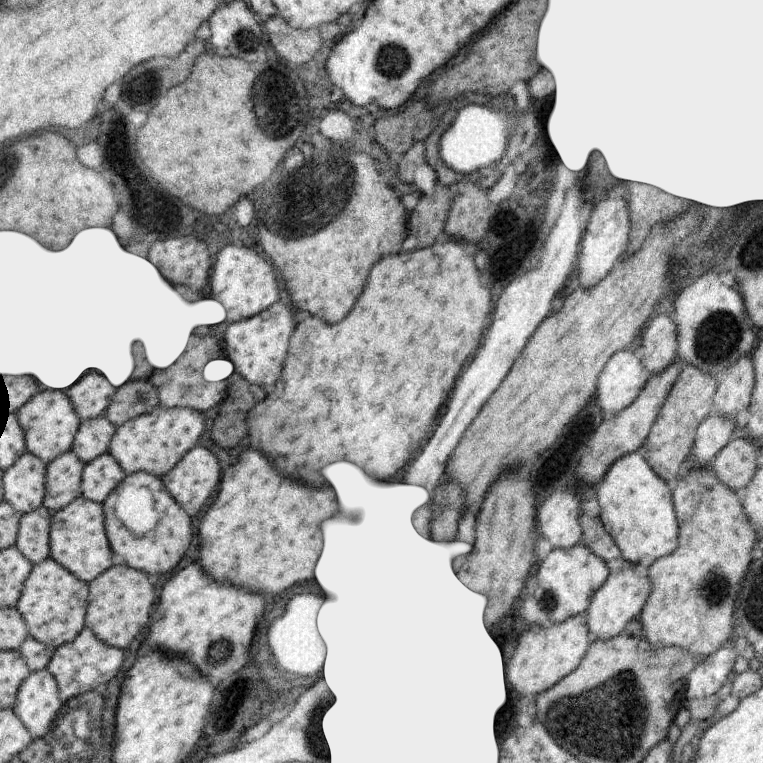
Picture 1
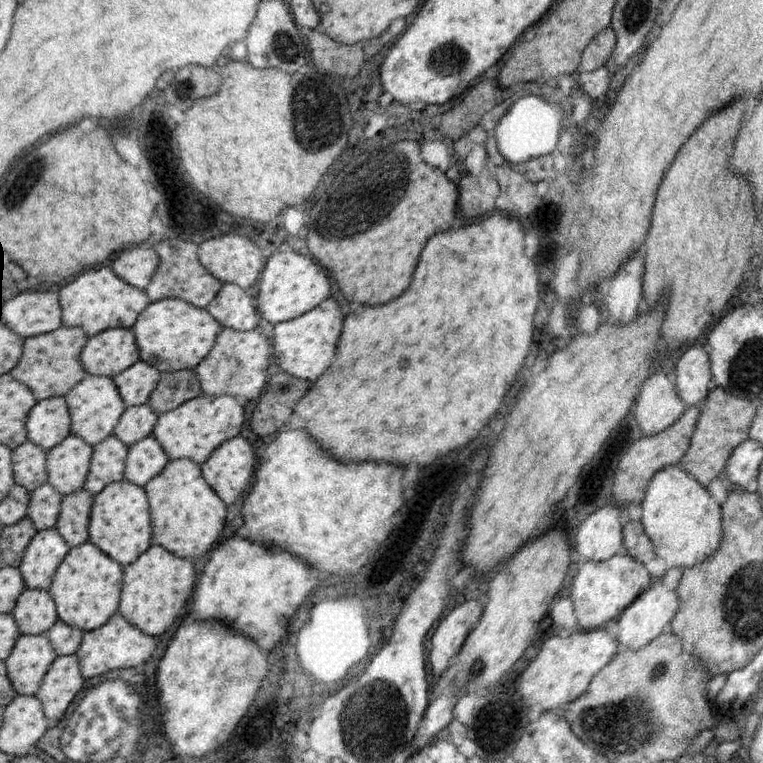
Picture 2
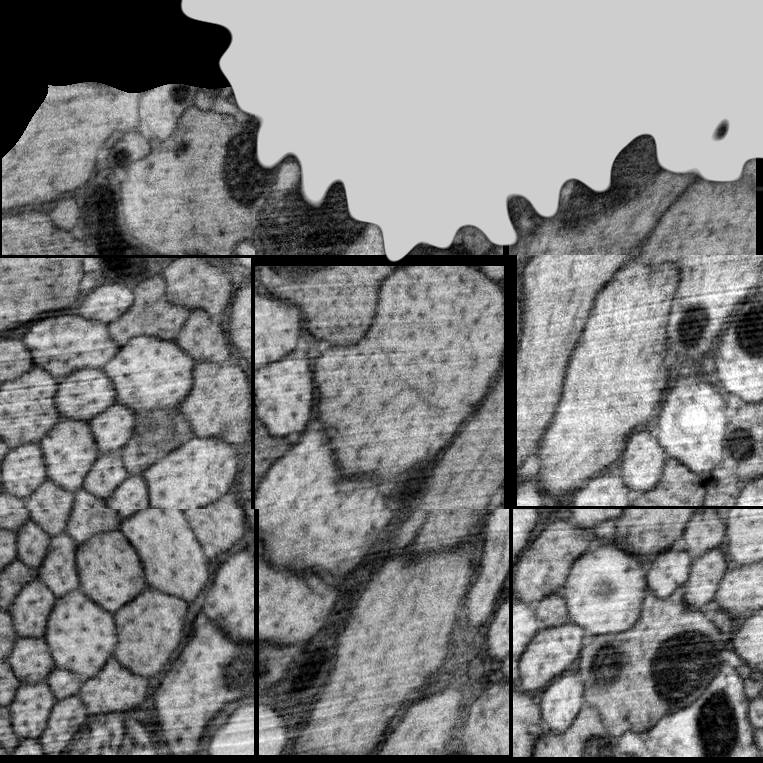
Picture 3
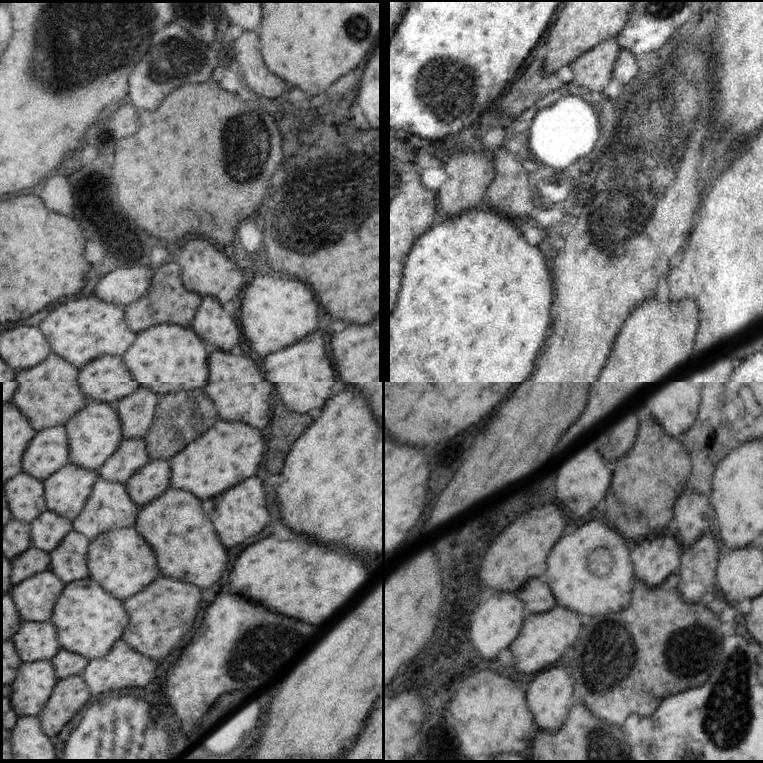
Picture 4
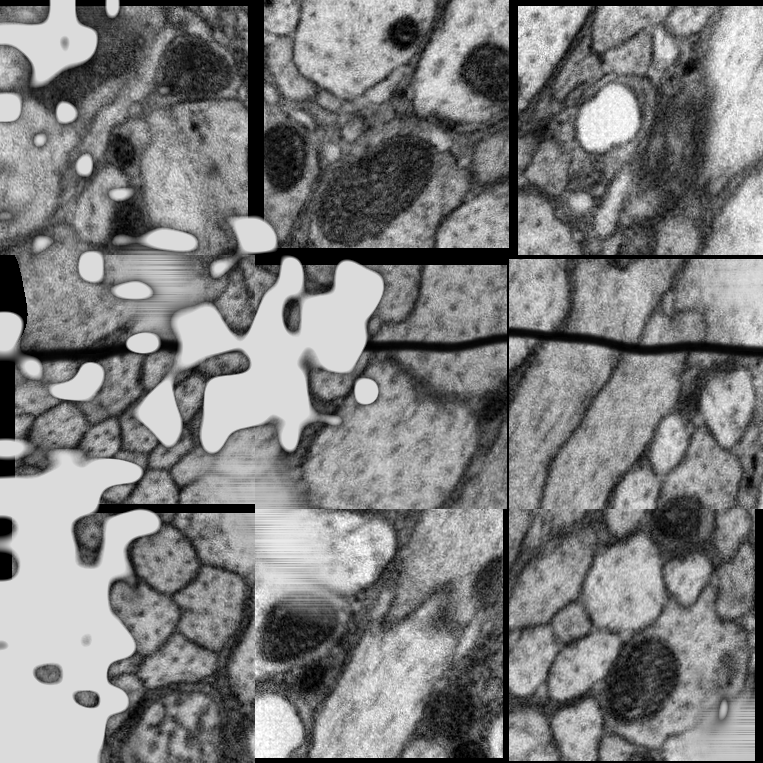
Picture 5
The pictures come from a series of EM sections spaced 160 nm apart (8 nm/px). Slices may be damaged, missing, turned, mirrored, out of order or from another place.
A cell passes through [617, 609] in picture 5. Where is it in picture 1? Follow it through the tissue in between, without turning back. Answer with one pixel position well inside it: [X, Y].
[637, 508]

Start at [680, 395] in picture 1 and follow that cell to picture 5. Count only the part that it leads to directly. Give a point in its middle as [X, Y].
[683, 512]

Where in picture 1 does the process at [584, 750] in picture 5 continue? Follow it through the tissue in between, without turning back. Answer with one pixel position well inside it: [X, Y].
[624, 597]

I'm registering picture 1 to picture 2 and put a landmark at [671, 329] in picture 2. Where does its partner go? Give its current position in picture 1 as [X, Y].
[630, 311]

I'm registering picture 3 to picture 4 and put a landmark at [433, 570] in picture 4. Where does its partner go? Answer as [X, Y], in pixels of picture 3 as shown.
[444, 600]

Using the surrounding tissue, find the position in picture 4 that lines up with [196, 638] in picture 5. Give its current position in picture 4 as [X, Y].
[148, 641]

